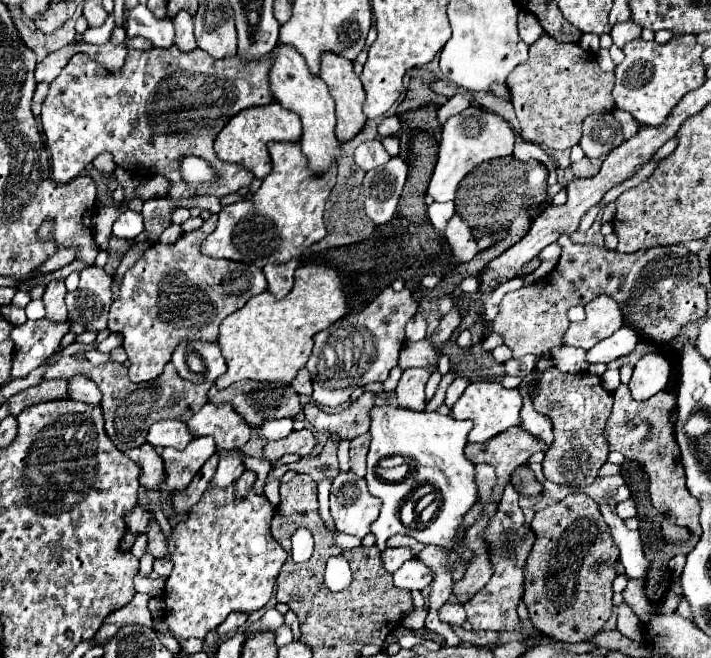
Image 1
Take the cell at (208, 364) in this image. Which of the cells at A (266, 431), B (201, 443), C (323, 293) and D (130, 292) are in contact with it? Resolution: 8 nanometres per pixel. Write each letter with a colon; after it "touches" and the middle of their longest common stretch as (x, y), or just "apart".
A: apart
B: apart
C: touches (224, 361)
D: touches (190, 340)

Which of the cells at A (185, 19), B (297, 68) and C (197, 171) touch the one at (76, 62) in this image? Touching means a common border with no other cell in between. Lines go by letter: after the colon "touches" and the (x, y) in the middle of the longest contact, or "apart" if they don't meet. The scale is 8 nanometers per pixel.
A: touches (182, 49)
B: touches (268, 78)
C: touches (207, 164)

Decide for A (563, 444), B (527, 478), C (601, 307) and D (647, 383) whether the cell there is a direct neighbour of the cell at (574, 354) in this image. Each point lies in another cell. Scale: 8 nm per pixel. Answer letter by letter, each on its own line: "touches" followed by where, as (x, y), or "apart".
A: touches (568, 372)
B: apart
C: touches (575, 346)
D: apart

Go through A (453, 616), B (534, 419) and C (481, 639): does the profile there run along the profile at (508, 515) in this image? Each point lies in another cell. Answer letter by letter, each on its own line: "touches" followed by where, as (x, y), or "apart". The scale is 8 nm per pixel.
A: touches (465, 611)
B: apart
C: touches (486, 630)

